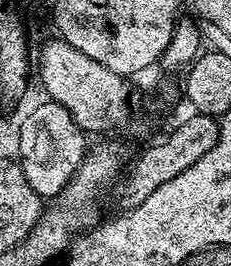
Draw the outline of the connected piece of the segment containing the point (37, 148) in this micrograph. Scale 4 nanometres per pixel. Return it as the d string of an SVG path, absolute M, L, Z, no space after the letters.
M53 102L38 104L22 120L18 128L18 152L28 178L28 186L43 198L53 198L64 189L66 183L76 174L88 151L87 133L78 128L72 114L62 105Z

